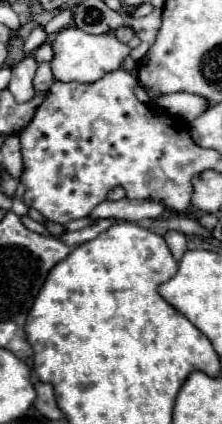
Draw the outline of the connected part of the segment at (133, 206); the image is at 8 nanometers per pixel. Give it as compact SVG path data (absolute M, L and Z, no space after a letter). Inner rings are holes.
M103 200L101 204L97 204L93 208L93 212L89 214L89 218L93 222L103 220L103 218L115 218L115 220L133 220L133 222L141 222L141 220L151 220L151 218L159 218L163 214L163 206L157 202L141 202L141 200Z

